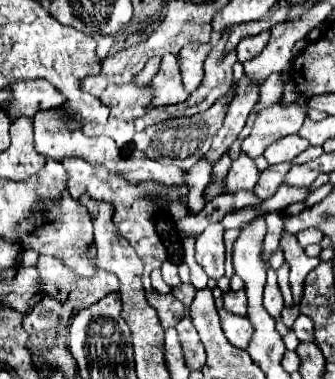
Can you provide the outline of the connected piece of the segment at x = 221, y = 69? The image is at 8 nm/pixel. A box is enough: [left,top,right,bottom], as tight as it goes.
[185,38,237,112]

